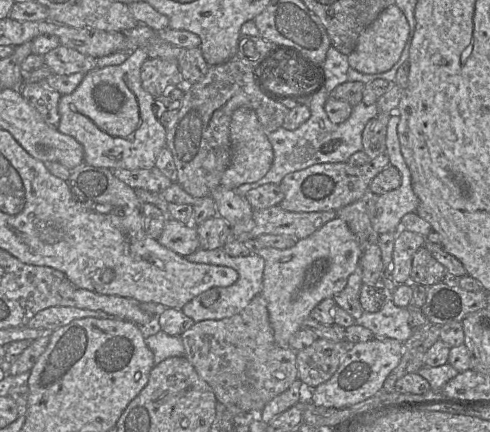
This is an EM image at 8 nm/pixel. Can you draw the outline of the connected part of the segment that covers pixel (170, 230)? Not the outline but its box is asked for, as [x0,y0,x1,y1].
[158,219,200,257]

